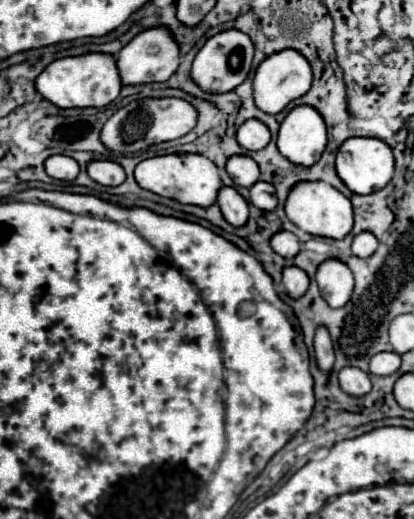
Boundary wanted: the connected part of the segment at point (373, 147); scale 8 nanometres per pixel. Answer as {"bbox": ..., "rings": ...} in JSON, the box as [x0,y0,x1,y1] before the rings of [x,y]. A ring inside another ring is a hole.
{"bbox":[337,137,393,195],"rings":[[[351,137],[337,151],[337,175],[343,179],[343,183],[353,193],[359,193],[359,195],[373,193],[391,181],[391,177],[393,177],[393,153],[391,153],[389,145],[381,139]]]}

